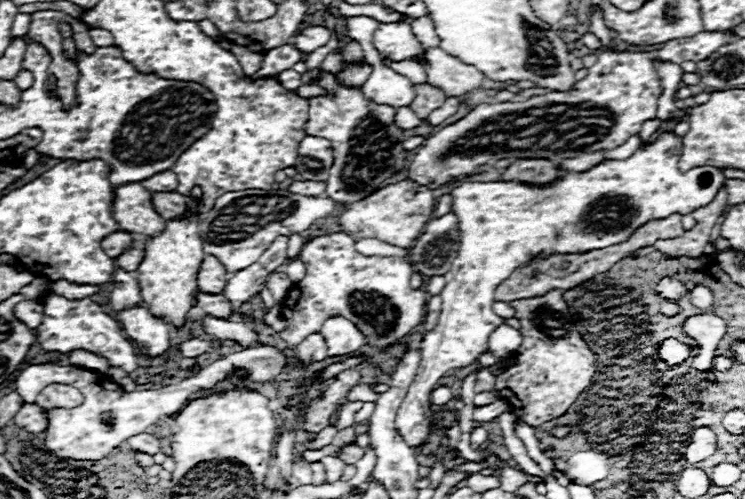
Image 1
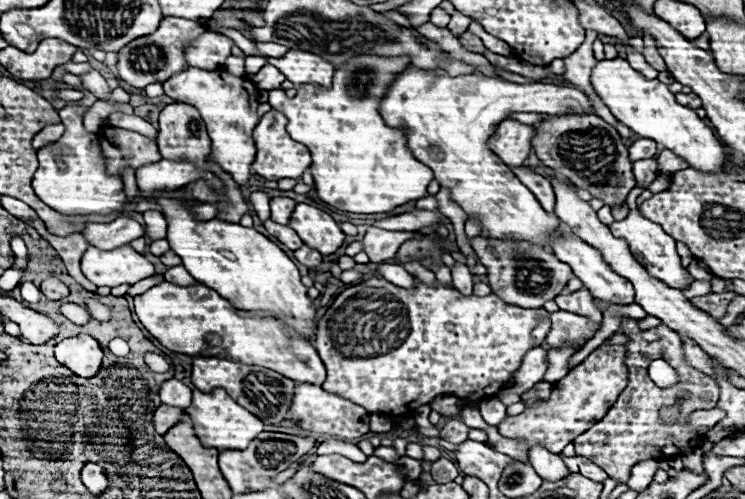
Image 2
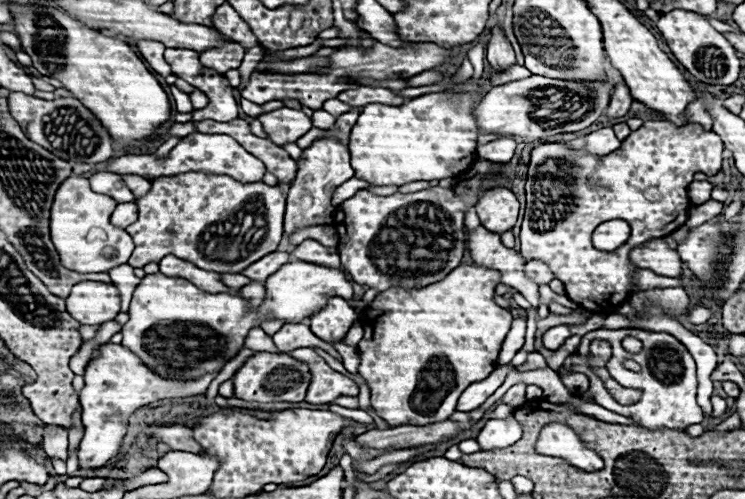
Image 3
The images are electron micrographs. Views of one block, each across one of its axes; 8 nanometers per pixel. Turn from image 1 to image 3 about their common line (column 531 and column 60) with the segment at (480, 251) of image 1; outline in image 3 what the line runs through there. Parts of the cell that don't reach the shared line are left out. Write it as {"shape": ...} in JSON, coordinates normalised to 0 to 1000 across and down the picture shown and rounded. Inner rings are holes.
{"shape":[[[94,353],[81,369],[67,421],[67,477],[81,509],[83,533],[107,549],[132,549],[172,525],[180,489],[166,461],[148,449],[153,413],[156,405],[142,389],[126,385],[113,353]]]}

